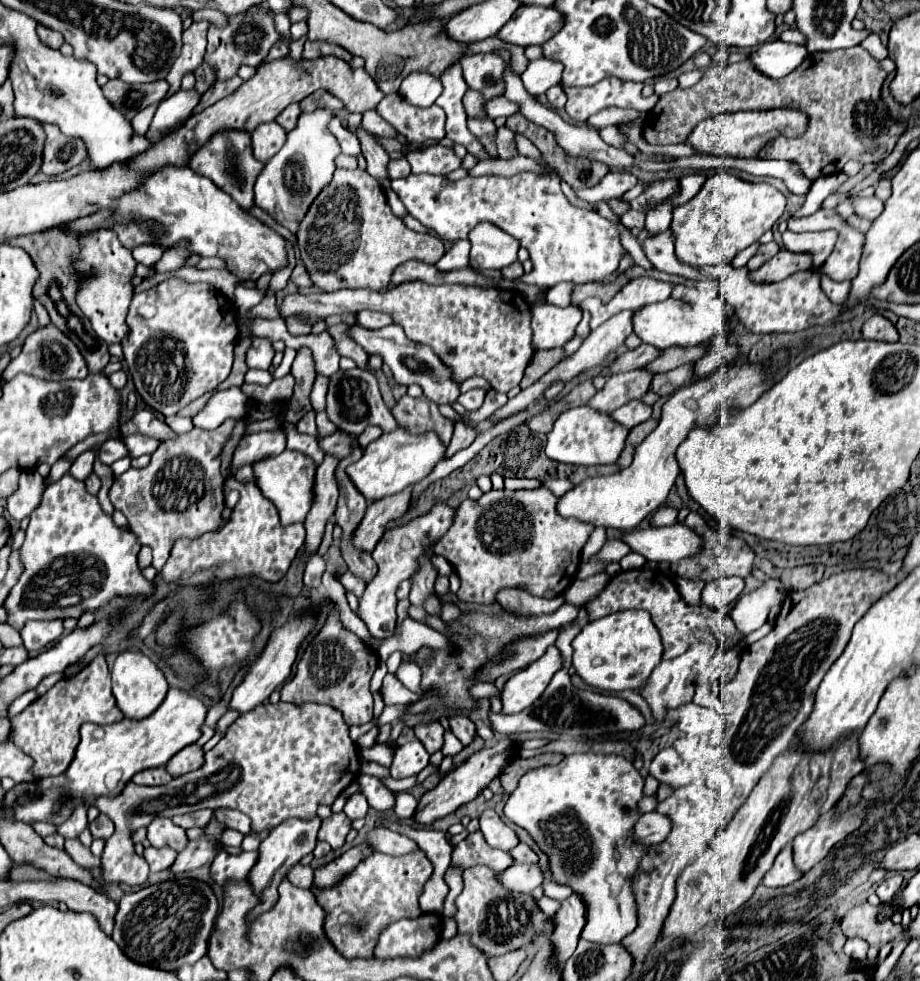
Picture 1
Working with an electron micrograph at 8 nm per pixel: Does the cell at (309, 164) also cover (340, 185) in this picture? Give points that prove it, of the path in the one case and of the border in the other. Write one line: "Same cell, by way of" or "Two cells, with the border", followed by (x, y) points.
Two cells, with the border (296, 235), (303, 216), (310, 209), (315, 196), (331, 182), (336, 167)

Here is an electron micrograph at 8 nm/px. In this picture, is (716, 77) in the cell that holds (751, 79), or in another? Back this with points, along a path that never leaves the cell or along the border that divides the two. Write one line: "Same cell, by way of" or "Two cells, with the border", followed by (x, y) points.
Same cell, by way of (715, 81)

